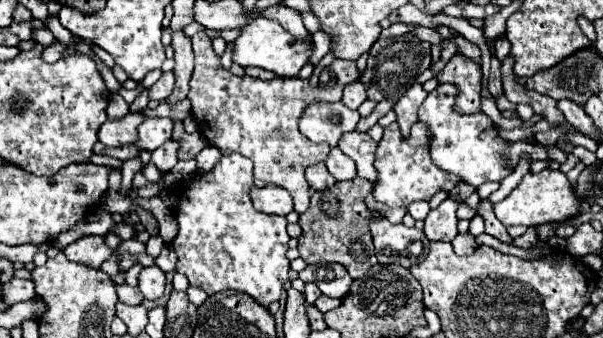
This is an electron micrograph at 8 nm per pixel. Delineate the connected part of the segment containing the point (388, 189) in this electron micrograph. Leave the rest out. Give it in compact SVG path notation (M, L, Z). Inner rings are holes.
M390 124L384 128L384 136L376 148L376 200L388 208L408 208L416 200L430 200L438 190L450 192L456 182L456 176L442 172L436 164L432 164L428 148L426 148L426 128L422 124L414 124L412 134L404 138L400 134L398 124Z

